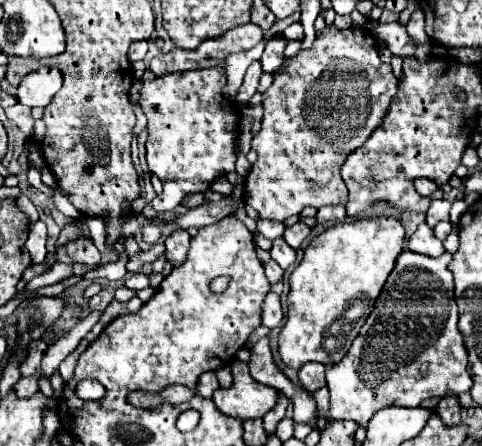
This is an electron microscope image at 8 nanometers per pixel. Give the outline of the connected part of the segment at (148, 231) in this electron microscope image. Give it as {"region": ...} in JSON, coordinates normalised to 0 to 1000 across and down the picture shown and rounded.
{"region":[[[317,498],[303,502],[295,513],[295,534],[311,549],[324,547],[334,529],[332,509]]]}

